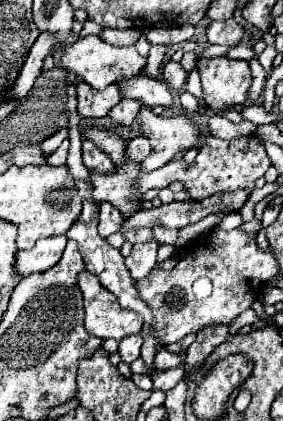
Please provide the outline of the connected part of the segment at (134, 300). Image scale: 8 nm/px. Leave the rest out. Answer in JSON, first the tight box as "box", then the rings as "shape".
{"box":[66,180,164,376],"shape":[[[78,180],[78,182],[76,182],[76,188],[78,188],[78,192],[80,192],[80,196],[82,196],[82,214],[80,214],[80,218],[76,220],[76,224],[70,228],[70,232],[66,232],[66,236],[68,236],[70,240],[76,240],[76,242],[78,242],[80,252],[82,252],[82,258],[84,258],[84,264],[86,264],[86,270],[88,270],[88,272],[94,272],[94,274],[102,280],[102,284],[104,284],[112,294],[116,294],[120,306],[126,308],[126,310],[136,310],[136,312],[144,318],[144,326],[142,326],[142,338],[144,338],[142,360],[144,360],[144,364],[146,364],[148,374],[152,376],[154,372],[158,372],[158,370],[154,368],[154,358],[156,358],[158,350],[164,348],[164,344],[162,344],[156,336],[152,336],[152,320],[154,320],[152,310],[150,310],[148,304],[138,296],[136,280],[130,276],[126,264],[124,264],[124,256],[120,254],[120,250],[112,248],[112,246],[98,234],[98,230],[96,230],[96,224],[98,224],[98,208],[100,208],[100,206],[94,204],[94,200],[90,200],[90,182]]]}

